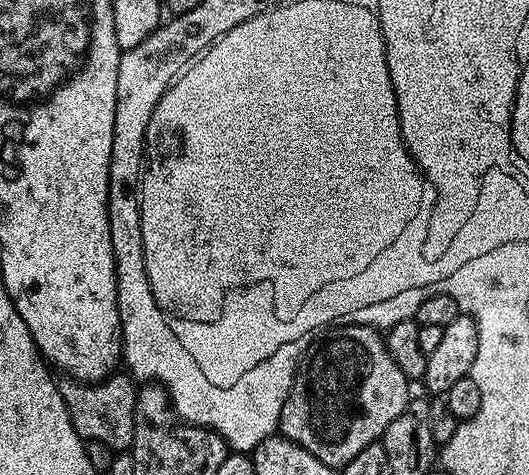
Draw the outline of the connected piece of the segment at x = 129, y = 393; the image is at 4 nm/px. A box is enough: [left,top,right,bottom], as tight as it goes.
[59,374,138,454]

